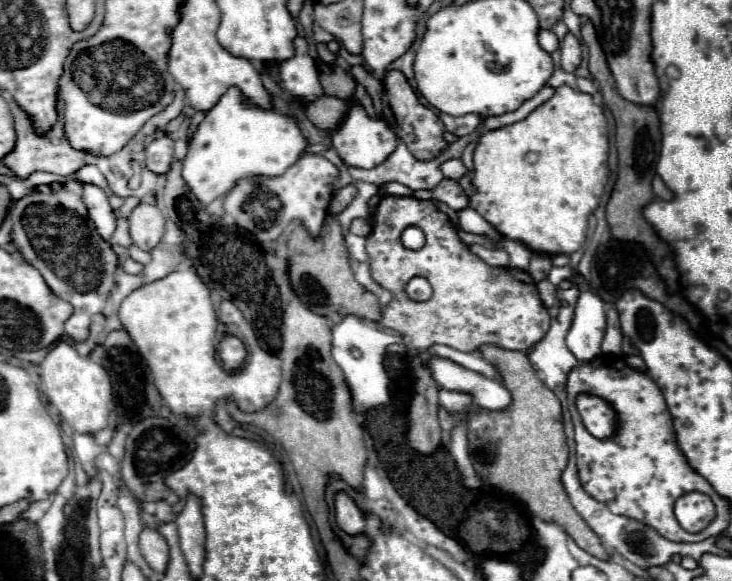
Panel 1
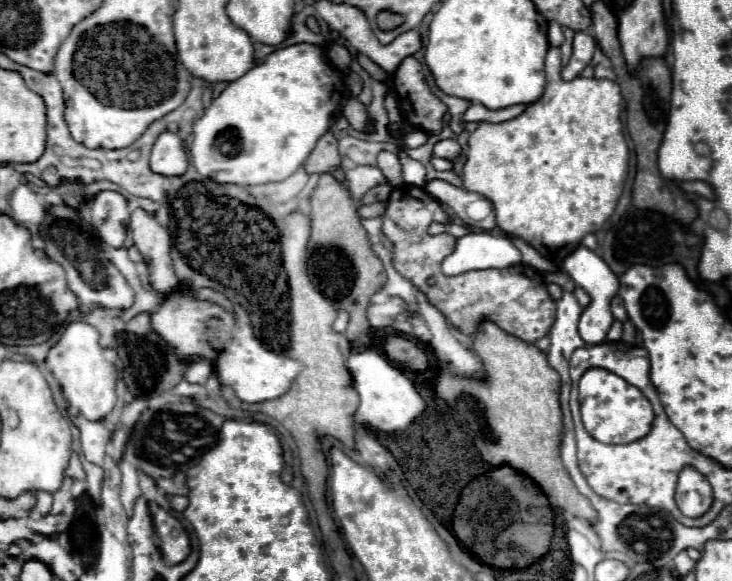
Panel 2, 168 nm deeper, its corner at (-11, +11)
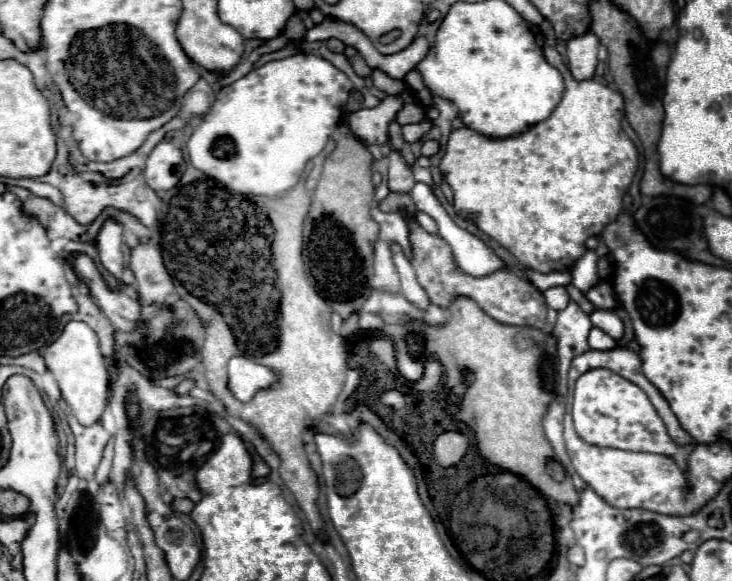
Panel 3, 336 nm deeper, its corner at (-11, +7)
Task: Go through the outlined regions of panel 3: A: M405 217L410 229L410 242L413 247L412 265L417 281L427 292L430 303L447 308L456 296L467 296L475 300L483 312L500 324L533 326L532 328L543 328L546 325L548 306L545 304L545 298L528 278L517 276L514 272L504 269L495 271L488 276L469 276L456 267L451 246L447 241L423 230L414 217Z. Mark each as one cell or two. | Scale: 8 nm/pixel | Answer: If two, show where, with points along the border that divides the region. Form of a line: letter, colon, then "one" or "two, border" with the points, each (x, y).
A: one

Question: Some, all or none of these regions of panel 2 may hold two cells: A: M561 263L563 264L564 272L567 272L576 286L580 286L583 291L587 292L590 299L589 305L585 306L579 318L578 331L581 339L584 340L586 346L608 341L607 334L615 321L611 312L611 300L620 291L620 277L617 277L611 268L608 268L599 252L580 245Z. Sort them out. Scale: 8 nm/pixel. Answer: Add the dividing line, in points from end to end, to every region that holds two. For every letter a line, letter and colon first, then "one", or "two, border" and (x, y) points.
A: one

